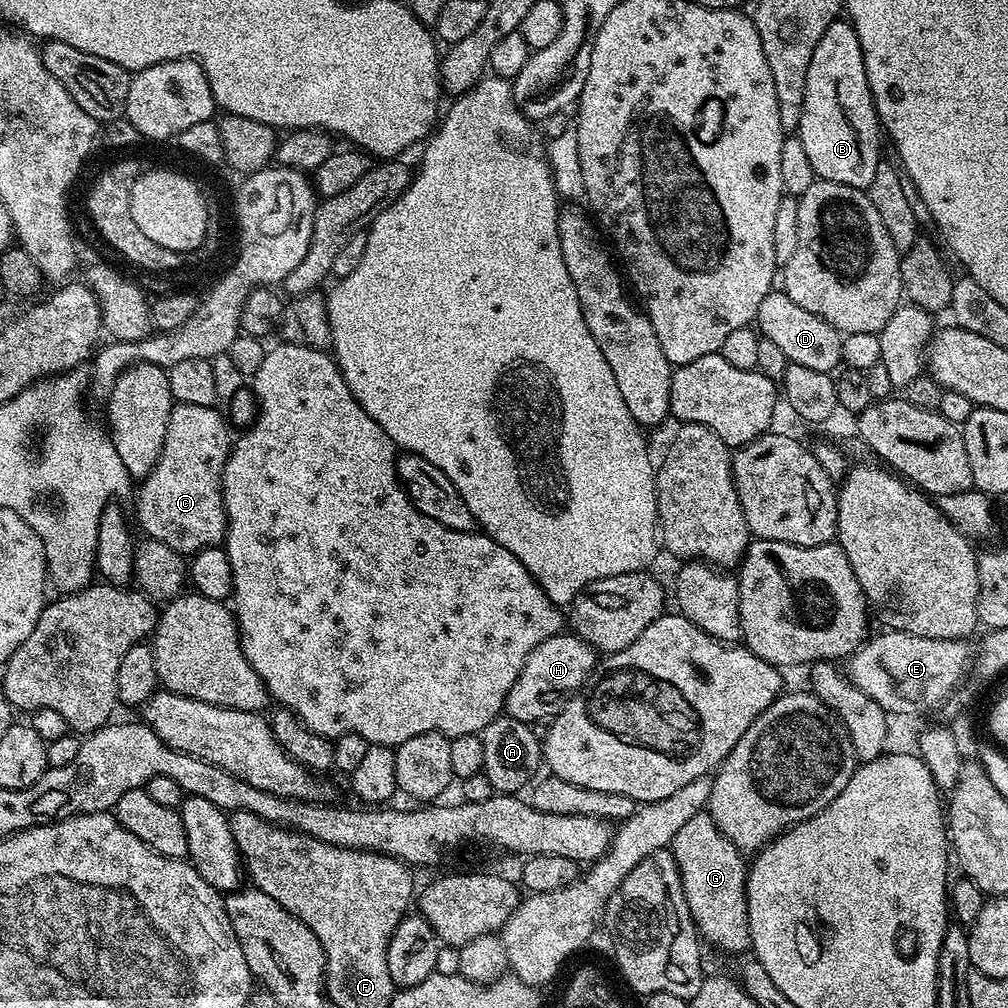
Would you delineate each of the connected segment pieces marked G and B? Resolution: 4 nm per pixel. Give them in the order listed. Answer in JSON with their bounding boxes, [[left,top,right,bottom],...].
[[670,811,752,953],[798,19,882,190]]

